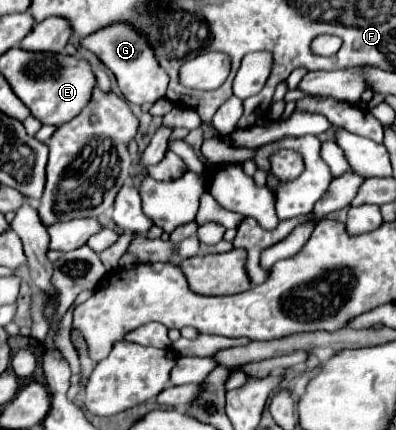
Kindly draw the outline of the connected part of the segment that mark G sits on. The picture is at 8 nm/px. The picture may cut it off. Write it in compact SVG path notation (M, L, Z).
M114 23L112 27L104 27L104 31L96 31L82 39L82 47L90 49L100 57L100 61L116 75L122 95L136 105L154 103L166 95L168 87L168 73L156 63L152 47L148 41L128 23Z

